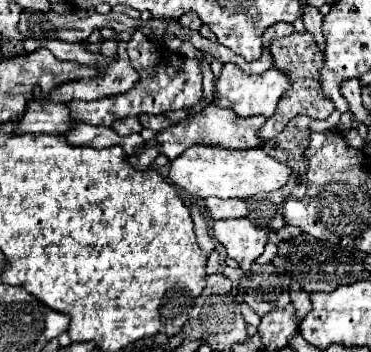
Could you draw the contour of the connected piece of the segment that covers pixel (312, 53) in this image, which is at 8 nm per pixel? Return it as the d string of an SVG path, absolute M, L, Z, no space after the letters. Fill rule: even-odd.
M295 32L287 38L273 40L269 44L269 52L273 56L273 66L279 68L281 72L285 72L289 76L289 80L293 82L293 86L291 86L289 92L285 92L281 96L275 114L271 118L267 118L267 122L259 130L259 138L263 142L275 138L293 116L305 114L309 118L327 118L335 110L335 104L331 104L331 100L327 100L327 96L323 96L323 88L321 88L321 80L319 80L319 76L321 76L319 70L323 66L323 56L319 54L319 50L315 46L315 40L309 32L301 32L301 34Z

